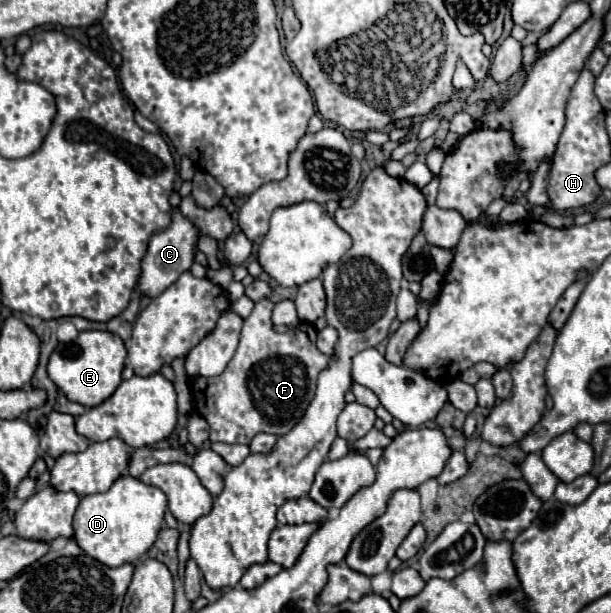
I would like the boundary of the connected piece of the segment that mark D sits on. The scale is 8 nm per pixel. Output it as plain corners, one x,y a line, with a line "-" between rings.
121,475
107,493
87,495
79,501
73,517
77,545
99,559
107,567
119,567
123,563
135,563
139,555
147,553
155,543
159,529
163,527
163,513
167,511
167,497
161,489
145,485
141,479

